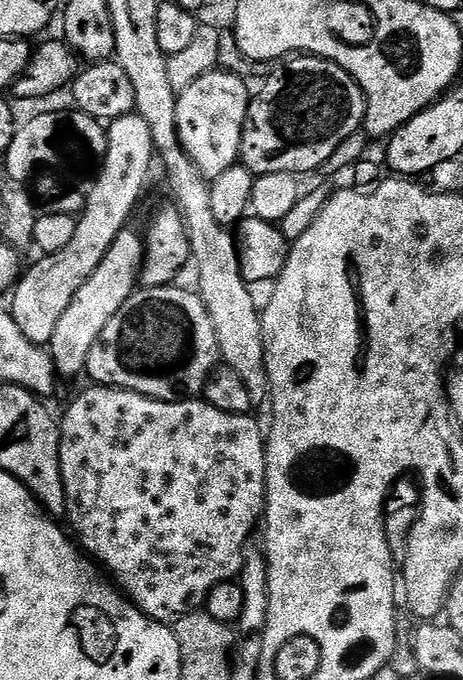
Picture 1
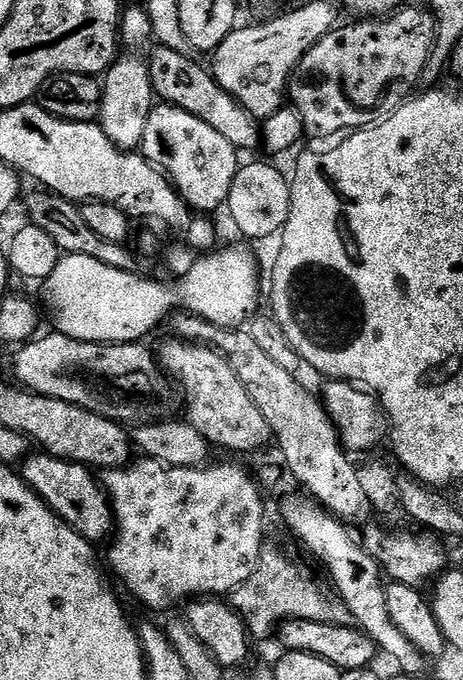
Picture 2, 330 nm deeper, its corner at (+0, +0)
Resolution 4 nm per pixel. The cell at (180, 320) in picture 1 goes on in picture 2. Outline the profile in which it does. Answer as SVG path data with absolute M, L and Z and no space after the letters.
M168 338L158 348L161 368L178 385L182 400L188 403L188 423L208 440L213 449L225 448L228 452L256 452L272 440L270 426L262 418L262 410L254 406L254 398L246 394L246 386L238 382L238 374L230 362L207 344L190 344L187 340Z

